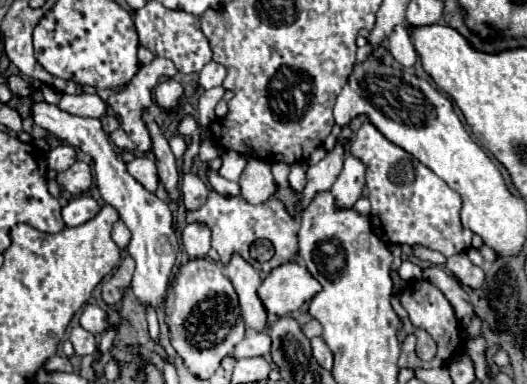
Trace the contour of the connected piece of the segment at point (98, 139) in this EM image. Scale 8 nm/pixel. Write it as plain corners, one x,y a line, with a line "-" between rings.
46,102
34,104
32,116
38,126
52,132
62,142
66,142
74,148
80,148
84,154
92,156
94,170
96,170
96,186
100,190
100,196
104,198
106,204
110,204
118,210
122,222
132,232
132,240
128,246
130,256
136,260
132,292
142,306
152,306
154,310
164,306
168,286
170,286
172,268
176,264
176,254
178,254
178,238
174,232
170,208
160,198
156,198
156,194
148,192
140,182
136,182
136,178
132,178
128,174
126,164
122,160
118,160
118,154
114,152
114,148
108,140
108,134
102,130
100,120
72,116
68,112
62,112
58,106
52,106

